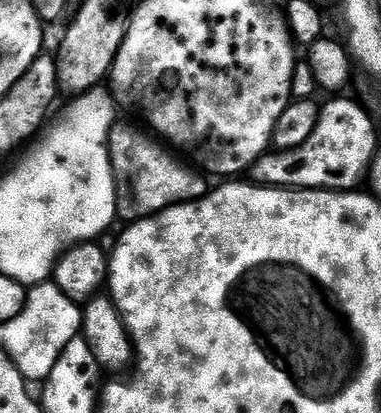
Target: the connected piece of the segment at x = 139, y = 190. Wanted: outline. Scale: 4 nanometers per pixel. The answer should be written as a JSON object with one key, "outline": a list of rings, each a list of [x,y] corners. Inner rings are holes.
{"outline":[[[122,123],[115,124],[110,130],[110,166],[118,196],[118,217],[126,223],[143,221],[145,217],[154,217],[187,201],[201,201],[208,192],[207,178],[201,172],[198,174],[185,169],[173,157],[173,152],[165,153],[161,149],[163,146],[153,136],[150,137]]]}

